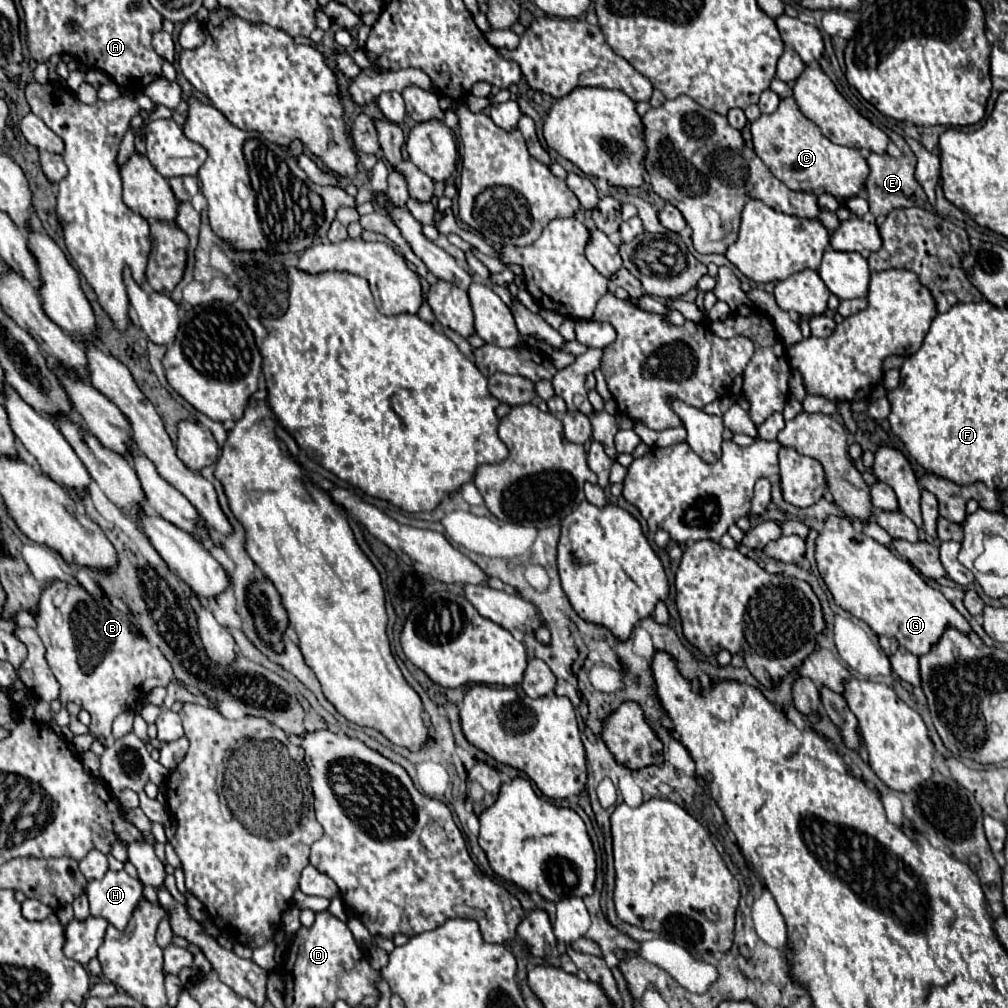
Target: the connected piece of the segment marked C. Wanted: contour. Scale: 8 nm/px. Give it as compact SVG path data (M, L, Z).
M783 98L775 114L761 114L751 124L751 136L755 154L793 192L811 192L815 196L827 192L837 200L847 200L859 194L869 176L869 166L861 152L825 138L817 124L801 114L793 98Z

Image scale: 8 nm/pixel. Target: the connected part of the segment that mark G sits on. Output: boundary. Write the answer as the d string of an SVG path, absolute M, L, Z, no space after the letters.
M825 518L823 530L815 540L815 562L835 604L867 622L875 634L897 638L899 644L915 656L927 654L941 638L945 626L955 626L965 634L971 632L967 620L939 590L931 588L909 562L895 556L889 546L855 530L847 518Z

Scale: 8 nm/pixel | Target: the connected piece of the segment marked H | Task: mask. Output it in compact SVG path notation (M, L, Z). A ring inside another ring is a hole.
M109 870L101 880L89 882L87 896L91 904L91 916L105 918L123 932L139 900L143 900L143 884L125 870Z

